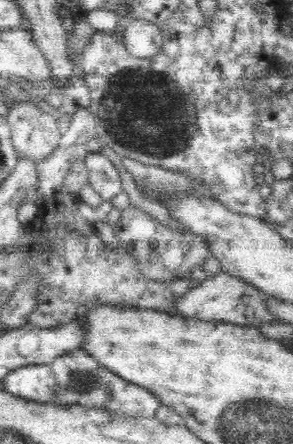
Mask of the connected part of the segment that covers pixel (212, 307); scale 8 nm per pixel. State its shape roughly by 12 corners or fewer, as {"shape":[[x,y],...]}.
{"shape":[[219,270],[185,286],[175,314],[259,327],[266,293]]}

